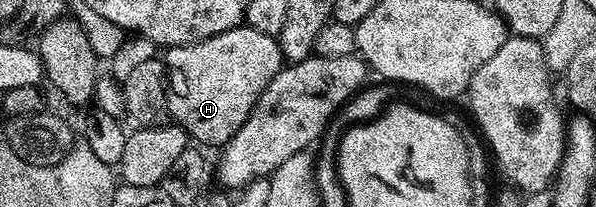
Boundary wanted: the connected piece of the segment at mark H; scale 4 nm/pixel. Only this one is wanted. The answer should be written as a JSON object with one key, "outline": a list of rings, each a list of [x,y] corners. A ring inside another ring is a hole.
{"outline":[[[241,24],[201,42],[167,47],[166,65],[171,94],[171,117],[177,118],[198,141],[220,148],[235,136],[238,128],[242,128],[242,124],[246,124],[246,120],[252,115],[253,108],[256,107],[256,101],[272,83],[274,76],[280,73],[282,55],[279,41],[273,35],[258,32],[253,26]]]}

